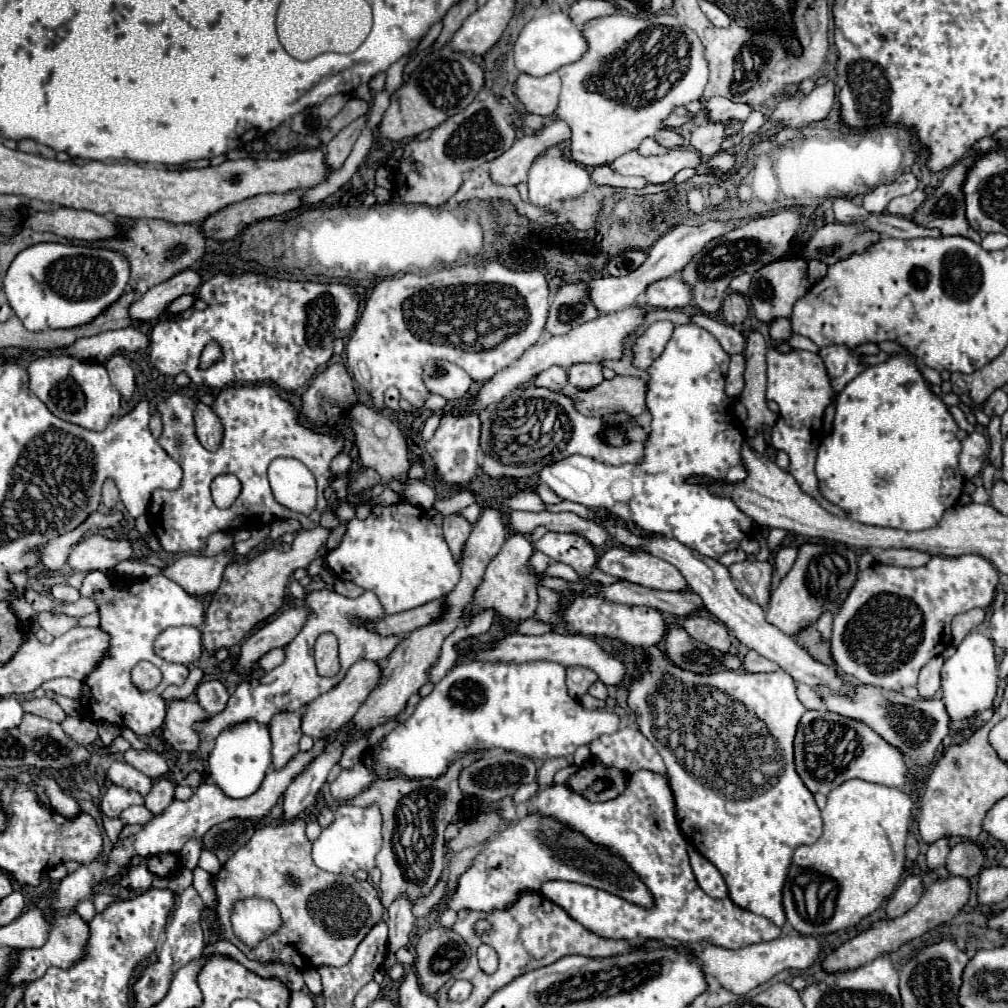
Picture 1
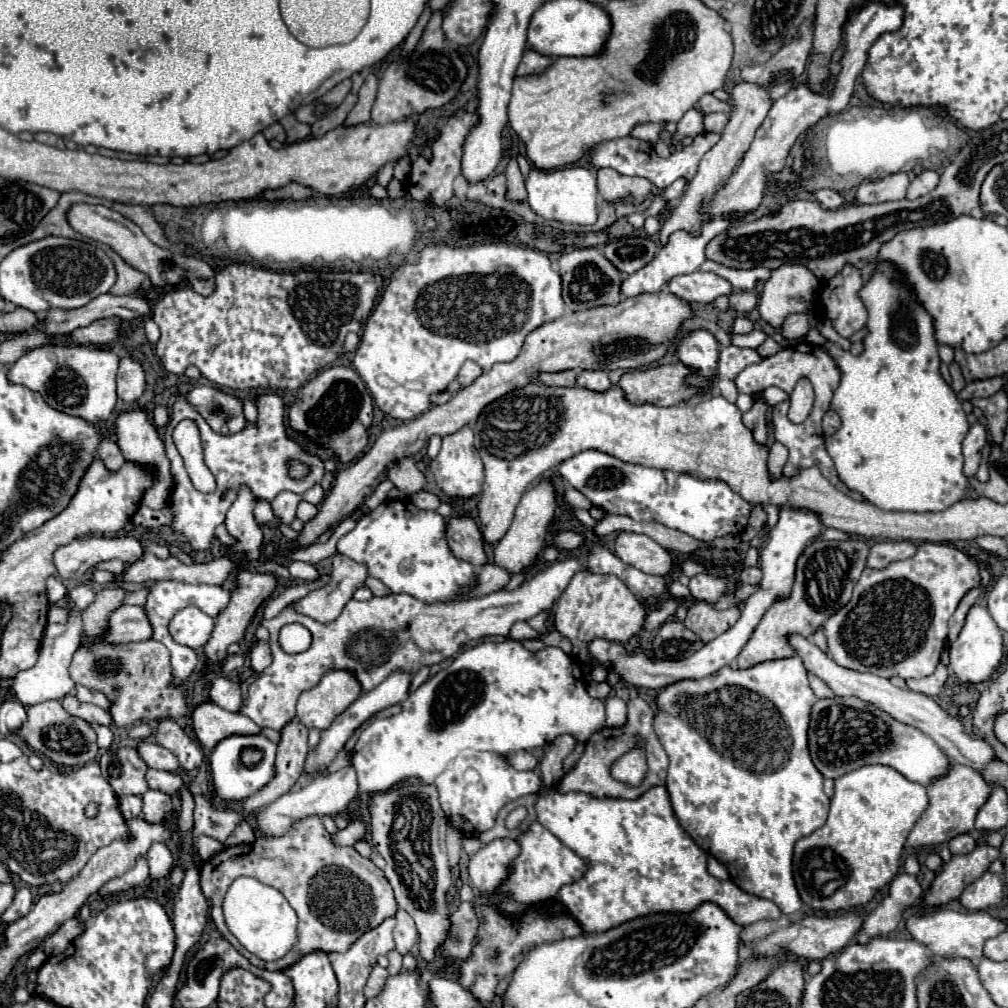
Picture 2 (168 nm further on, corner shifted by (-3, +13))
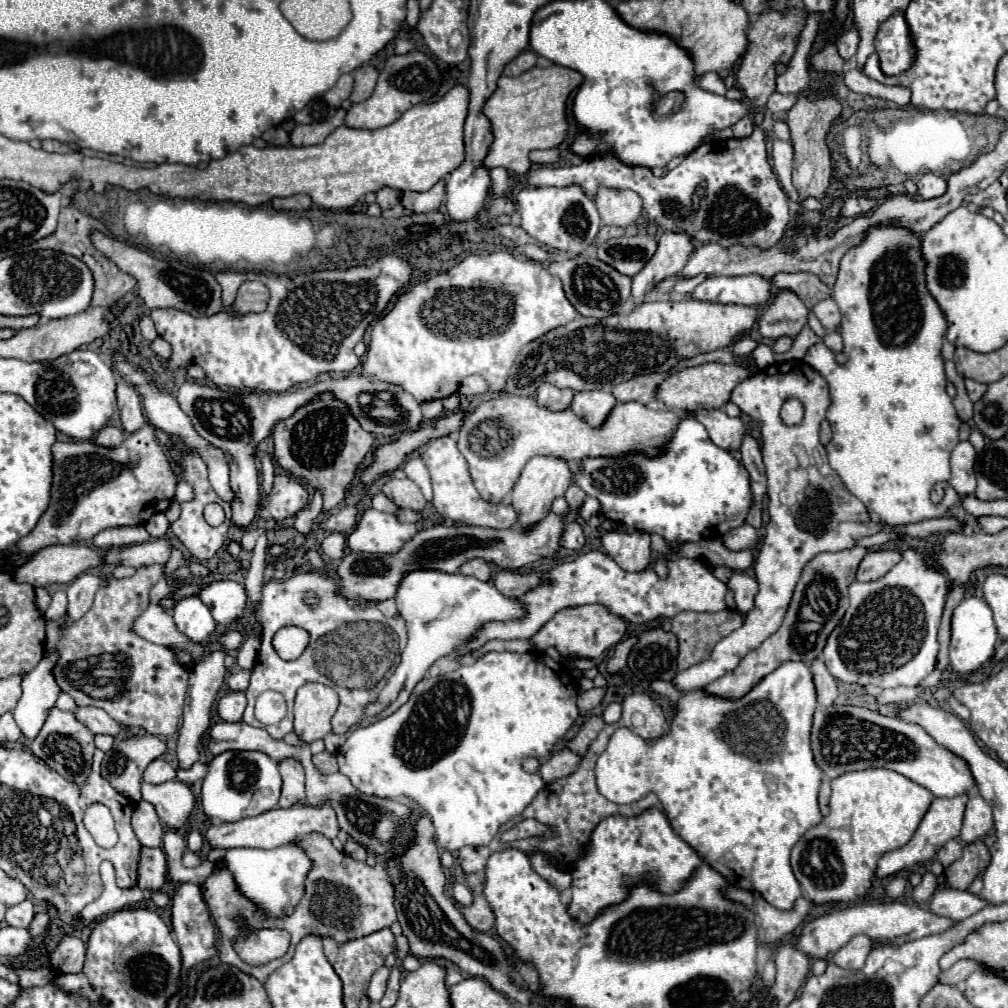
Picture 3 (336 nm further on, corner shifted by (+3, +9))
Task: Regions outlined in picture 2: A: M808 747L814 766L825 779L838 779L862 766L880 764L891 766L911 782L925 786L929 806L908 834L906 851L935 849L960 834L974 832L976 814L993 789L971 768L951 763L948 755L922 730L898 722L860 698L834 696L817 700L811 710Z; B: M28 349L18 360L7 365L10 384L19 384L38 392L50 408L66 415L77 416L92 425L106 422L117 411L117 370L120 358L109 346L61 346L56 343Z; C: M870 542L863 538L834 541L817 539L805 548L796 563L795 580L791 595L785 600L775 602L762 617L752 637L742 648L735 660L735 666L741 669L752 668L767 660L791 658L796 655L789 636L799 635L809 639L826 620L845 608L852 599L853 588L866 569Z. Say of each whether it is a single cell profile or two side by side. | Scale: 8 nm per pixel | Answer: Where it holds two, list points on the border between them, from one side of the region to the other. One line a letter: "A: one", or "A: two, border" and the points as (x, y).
A: two, border (951, 763), (949, 770), (942, 777), (934, 778), (925, 787)
B: one
C: one

